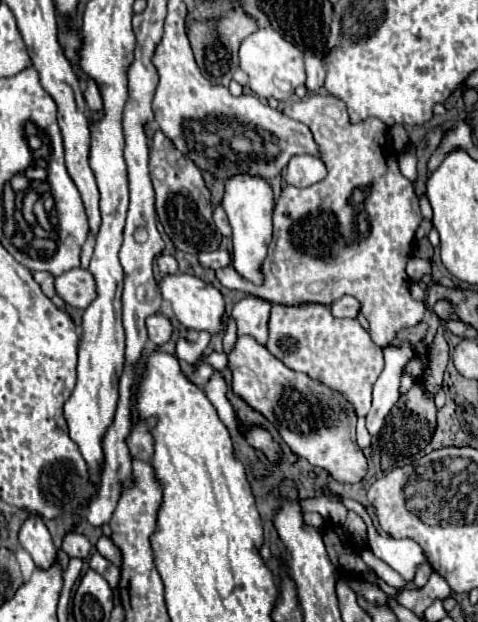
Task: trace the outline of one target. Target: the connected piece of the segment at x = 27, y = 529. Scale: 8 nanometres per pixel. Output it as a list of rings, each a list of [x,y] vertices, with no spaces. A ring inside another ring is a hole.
[[[28,516],[18,532],[18,540],[22,548],[26,548],[38,568],[48,568],[56,560],[56,546],[52,542],[52,536],[40,516]]]

